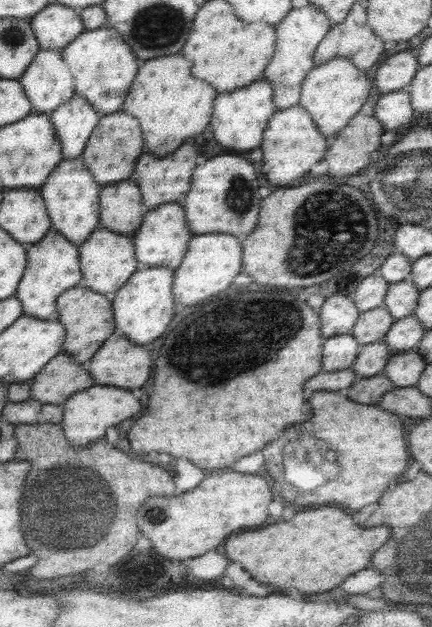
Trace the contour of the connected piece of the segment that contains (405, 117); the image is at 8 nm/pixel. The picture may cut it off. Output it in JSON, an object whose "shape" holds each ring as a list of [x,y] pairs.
{"shape":[[[397,90],[380,94],[373,118],[379,120],[385,131],[395,131],[411,120],[414,108],[410,94],[406,90]]]}

